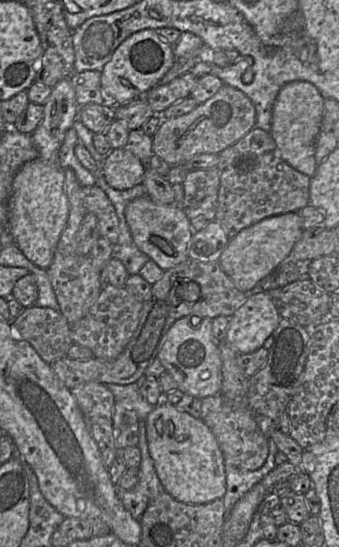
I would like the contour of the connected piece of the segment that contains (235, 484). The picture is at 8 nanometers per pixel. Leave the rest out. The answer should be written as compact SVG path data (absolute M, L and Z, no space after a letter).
M271 438L268 439L268 447L267 459L263 466L257 470L242 470L232 466L230 462L224 461L226 492L222 499L227 516L237 501L277 466L275 456L279 450Z

